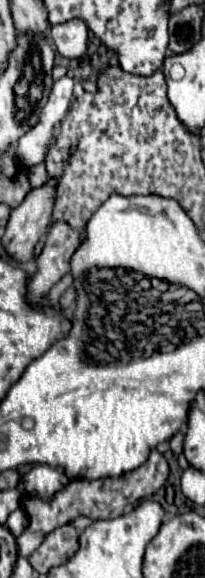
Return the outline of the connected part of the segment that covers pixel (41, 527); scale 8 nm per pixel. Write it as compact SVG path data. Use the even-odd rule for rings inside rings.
M153 449L149 459L141 467L137 467L129 473L123 473L121 477L107 477L107 479L95 479L95 481L75 479L67 487L63 487L49 503L41 501L39 497L25 497L23 507L25 507L25 513L29 515L29 527L17 539L19 555L29 557L39 547L39 541L43 541L45 533L71 523L79 515L91 517L93 521L95 519L113 519L113 517L123 515L125 507L137 505L141 499L151 497L159 487L163 487L163 483L167 481L167 475L169 475L169 465L167 465L165 457L157 449Z

